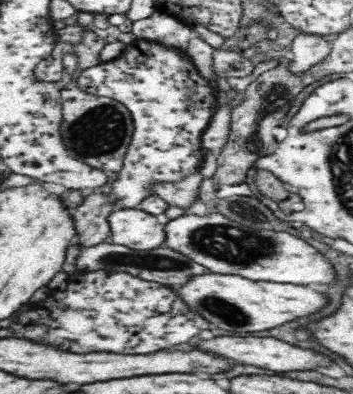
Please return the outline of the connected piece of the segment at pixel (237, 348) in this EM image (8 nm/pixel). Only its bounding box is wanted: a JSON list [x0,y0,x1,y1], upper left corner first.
[194,335,332,371]

